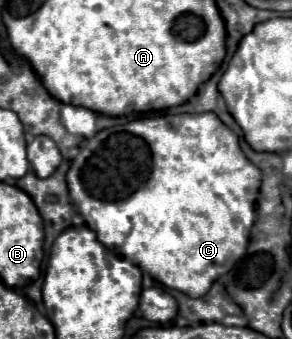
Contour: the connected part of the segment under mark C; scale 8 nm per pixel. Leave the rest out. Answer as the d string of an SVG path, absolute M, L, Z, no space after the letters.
M200 113L200 115L160 115L160 117L142 117L134 119L126 125L116 125L110 129L98 131L92 139L86 139L80 143L80 153L72 159L72 165L68 169L68 191L72 197L72 203L78 207L84 223L96 233L98 241L112 253L118 253L120 257L132 261L142 271L150 273L156 281L162 285L182 291L188 297L202 297L210 285L224 273L228 273L246 253L250 227L254 223L254 203L260 189L260 169L252 165L246 155L242 153L238 145L238 137L214 115L214 113Z

